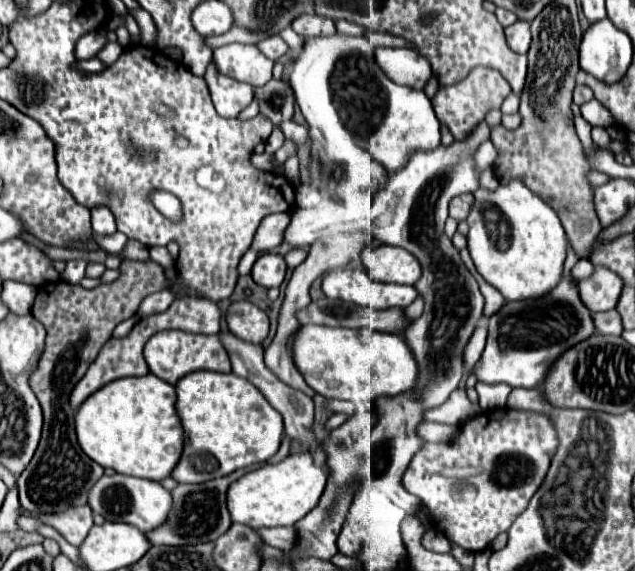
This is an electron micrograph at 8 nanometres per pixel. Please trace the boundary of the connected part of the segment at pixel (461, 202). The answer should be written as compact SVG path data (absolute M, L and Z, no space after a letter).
M470 193L459 194L451 200L449 204L449 216L455 218L457 222L465 220L467 214L469 214L469 206L473 204L473 195Z

